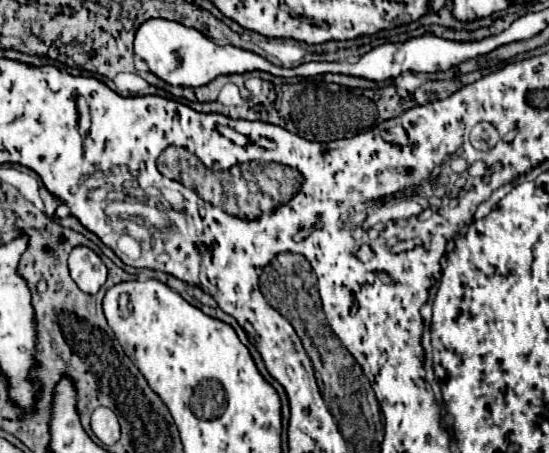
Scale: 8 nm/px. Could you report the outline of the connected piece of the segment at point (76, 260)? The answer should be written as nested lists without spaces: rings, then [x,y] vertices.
[[[75,247],[71,251],[69,271],[79,289],[89,295],[95,295],[107,279],[105,263],[89,247]]]

